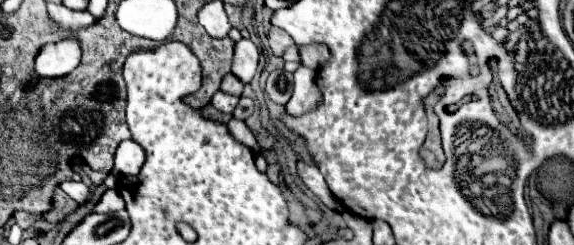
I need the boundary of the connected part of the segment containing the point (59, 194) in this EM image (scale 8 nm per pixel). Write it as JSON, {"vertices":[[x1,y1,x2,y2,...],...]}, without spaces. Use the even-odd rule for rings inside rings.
{"vertices":[[57,188,57,190,55,190,55,210,49,212,49,220,51,220,51,218,59,220,59,216,63,216,63,214,67,214,67,212,73,212,75,208,77,208,77,202,75,202,73,198,69,198,61,188]]}

